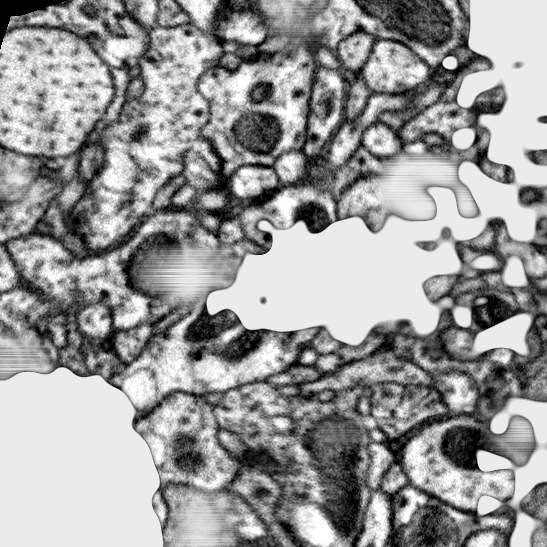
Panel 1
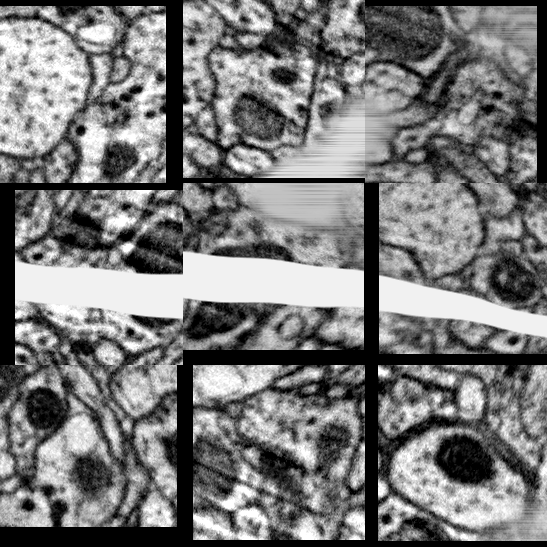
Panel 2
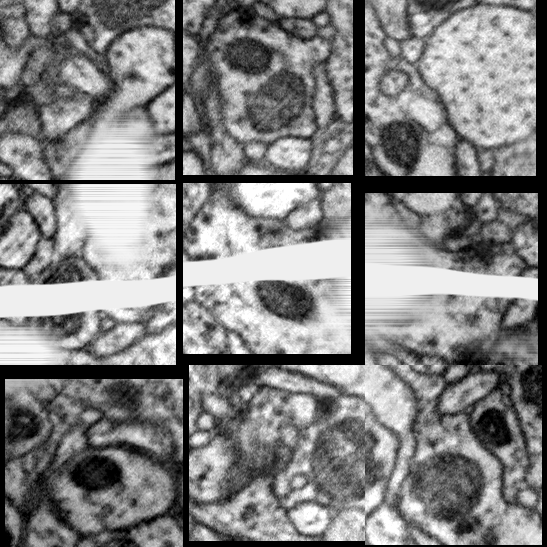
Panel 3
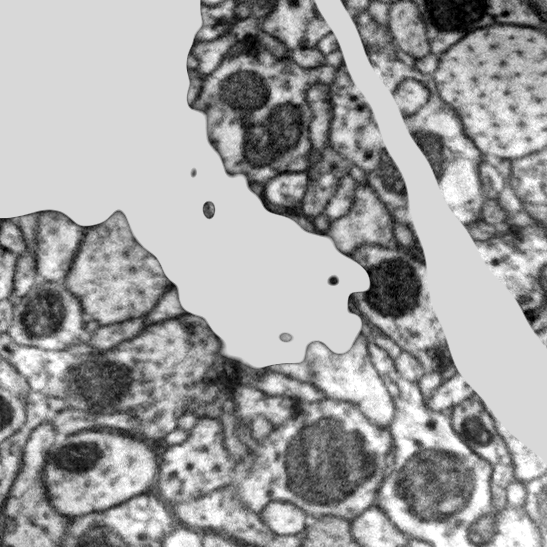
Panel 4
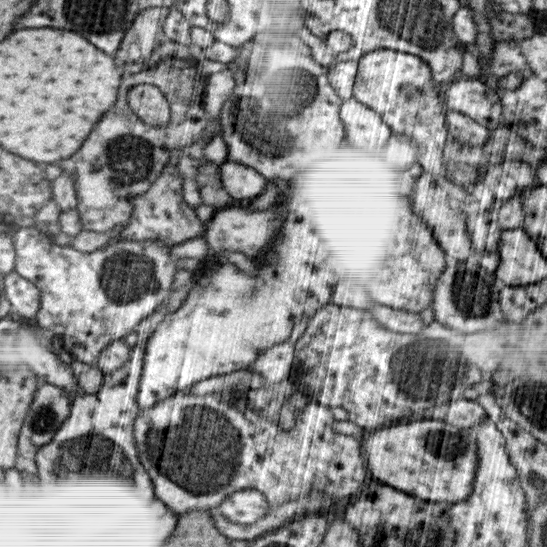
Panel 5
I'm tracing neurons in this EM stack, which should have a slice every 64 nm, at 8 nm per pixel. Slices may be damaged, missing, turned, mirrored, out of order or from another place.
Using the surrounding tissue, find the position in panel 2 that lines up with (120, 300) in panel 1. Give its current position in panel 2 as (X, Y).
(129, 329)

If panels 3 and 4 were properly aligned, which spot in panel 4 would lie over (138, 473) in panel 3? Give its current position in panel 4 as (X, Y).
(114, 453)

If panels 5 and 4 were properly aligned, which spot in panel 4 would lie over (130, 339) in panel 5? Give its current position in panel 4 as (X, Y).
(390, 353)

